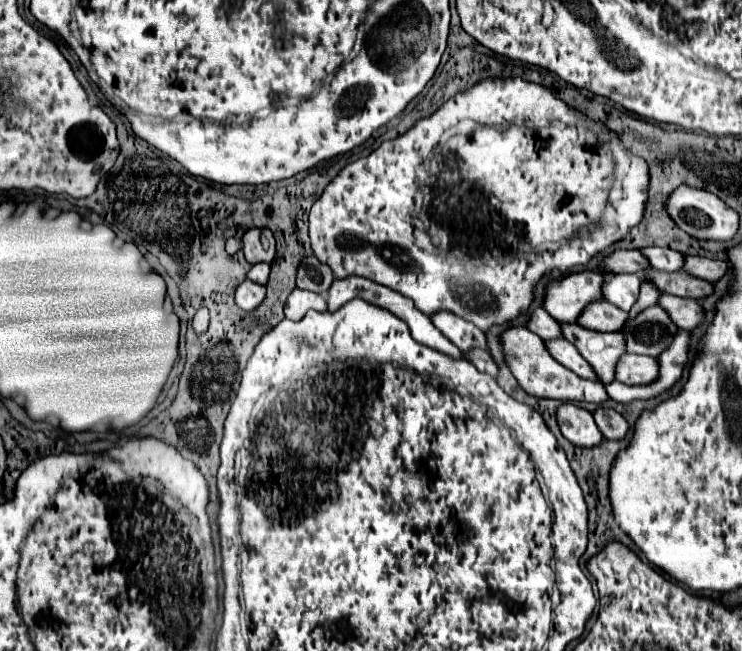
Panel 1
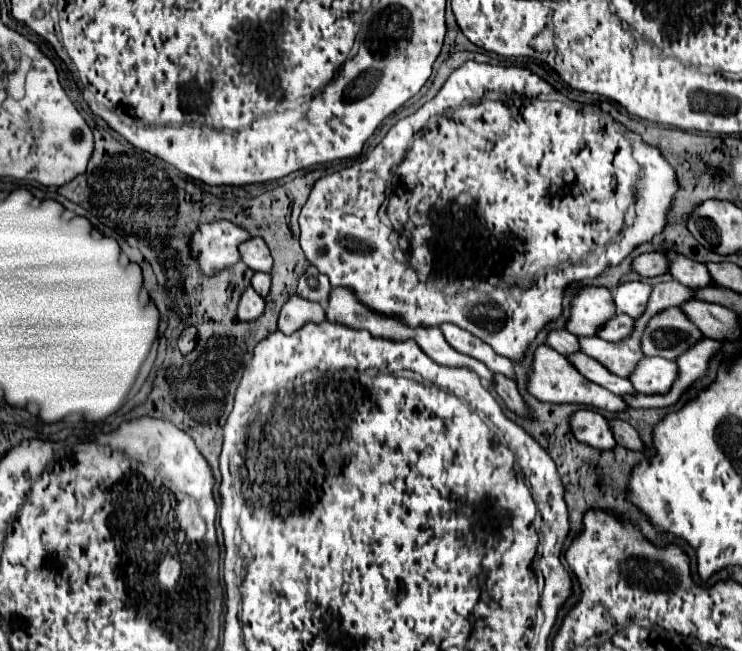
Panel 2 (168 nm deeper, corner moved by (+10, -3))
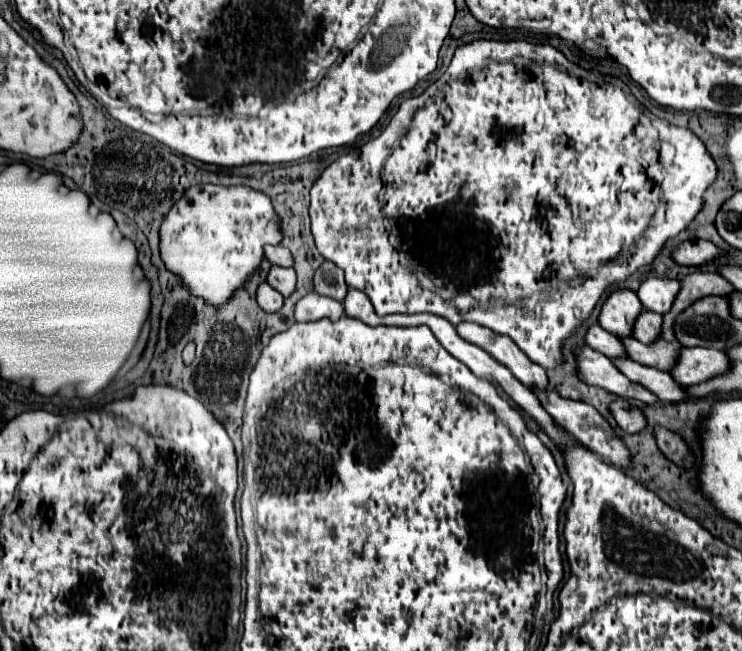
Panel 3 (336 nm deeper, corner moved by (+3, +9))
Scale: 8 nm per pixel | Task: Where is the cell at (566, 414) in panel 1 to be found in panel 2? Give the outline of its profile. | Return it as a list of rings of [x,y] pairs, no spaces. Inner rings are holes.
[[[578,410],[572,418],[572,432],[580,442],[594,448],[614,448],[616,440],[610,430],[610,420],[594,410]]]

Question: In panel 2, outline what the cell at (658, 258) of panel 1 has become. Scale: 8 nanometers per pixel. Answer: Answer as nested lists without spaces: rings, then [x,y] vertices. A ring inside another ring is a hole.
[[[670,252],[670,274],[674,280],[690,286],[690,288],[706,288],[706,286],[714,286],[716,282],[712,280],[706,264],[694,262],[682,254],[674,254]]]

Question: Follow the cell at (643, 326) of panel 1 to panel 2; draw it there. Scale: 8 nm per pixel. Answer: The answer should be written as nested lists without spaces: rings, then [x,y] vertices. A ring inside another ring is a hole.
[[[668,308],[650,320],[642,338],[642,352],[646,356],[676,360],[676,356],[684,354],[702,338],[704,334],[684,316],[682,308]]]

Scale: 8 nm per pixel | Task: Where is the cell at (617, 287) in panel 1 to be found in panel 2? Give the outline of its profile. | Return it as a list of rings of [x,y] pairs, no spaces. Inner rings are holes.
[[[624,282],[612,292],[618,310],[632,316],[634,320],[644,314],[650,294],[652,294],[652,286],[642,282]]]

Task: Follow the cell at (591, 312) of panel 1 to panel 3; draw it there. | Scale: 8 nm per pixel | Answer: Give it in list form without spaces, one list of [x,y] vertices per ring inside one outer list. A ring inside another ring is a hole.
[[[643,310],[635,322],[633,322],[633,338],[637,338],[643,344],[651,344],[651,340],[661,330],[661,316],[651,310]]]

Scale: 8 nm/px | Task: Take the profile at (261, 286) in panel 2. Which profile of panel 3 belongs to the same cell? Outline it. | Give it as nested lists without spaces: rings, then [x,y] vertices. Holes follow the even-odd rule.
[[[271,266],[267,274],[267,284],[271,284],[283,296],[289,296],[295,290],[295,270],[283,266]]]

